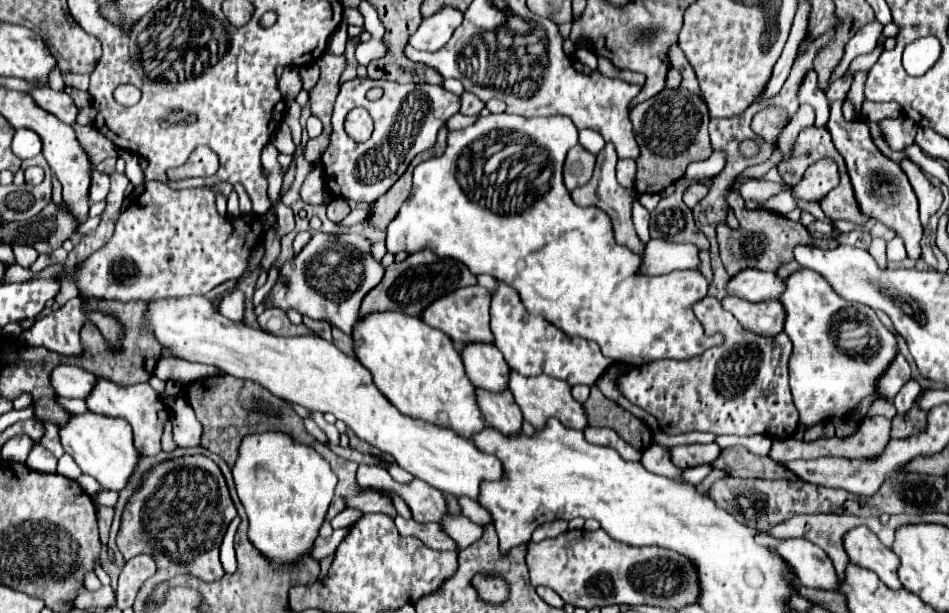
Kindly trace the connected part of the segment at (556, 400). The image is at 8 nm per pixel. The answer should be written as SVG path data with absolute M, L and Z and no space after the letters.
M515 370L509 372L509 390L515 396L515 402L521 406L523 418L529 420L537 430L545 426L545 420L555 416L559 422L563 422L569 428L577 428L577 430L585 430L587 428L587 418L585 418L585 410L581 408L579 402L573 400L571 396L571 386L567 382L561 382L557 378L551 376L537 376L537 378L525 378L521 374L515 374Z

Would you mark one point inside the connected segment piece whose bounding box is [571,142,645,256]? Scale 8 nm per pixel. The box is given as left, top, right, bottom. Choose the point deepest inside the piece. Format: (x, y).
(603, 191)

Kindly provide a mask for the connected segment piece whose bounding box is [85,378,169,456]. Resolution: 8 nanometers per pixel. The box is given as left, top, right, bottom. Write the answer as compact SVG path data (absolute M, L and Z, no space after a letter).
M97 378L93 392L89 398L85 398L85 404L89 410L105 416L121 416L125 418L133 428L133 444L139 454L143 456L155 456L161 452L161 434L163 424L169 420L169 410L165 410L165 404L155 394L155 390L149 384L131 384L121 386L105 378Z

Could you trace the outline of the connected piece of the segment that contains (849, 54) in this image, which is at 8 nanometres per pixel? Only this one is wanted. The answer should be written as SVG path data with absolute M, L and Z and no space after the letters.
M877 20L871 22L871 24L865 24L861 30L857 30L857 34L847 42L845 56L843 56L837 72L831 76L831 82L837 80L839 76L843 76L847 72L847 68L849 68L849 64L851 64L853 58L857 58L859 54L867 54L867 52L871 52L875 48L881 30L883 30L883 26Z

